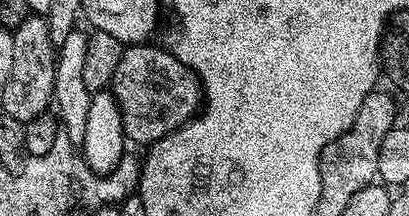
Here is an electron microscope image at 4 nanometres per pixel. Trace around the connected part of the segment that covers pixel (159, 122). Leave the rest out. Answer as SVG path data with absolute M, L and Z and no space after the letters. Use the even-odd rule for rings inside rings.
M130 45L116 65L110 87L124 121L124 133L131 144L159 143L168 133L184 126L198 114L204 103L198 75L175 57L169 49L151 45Z

